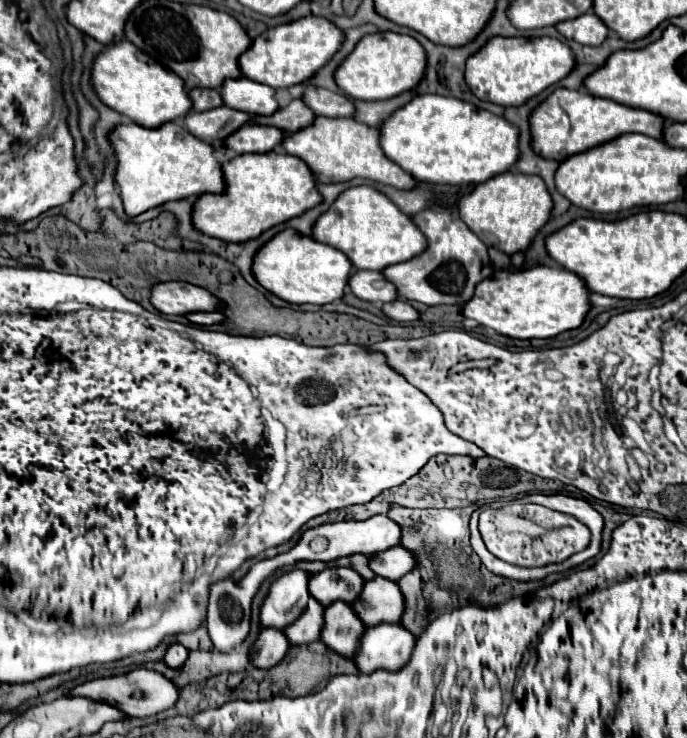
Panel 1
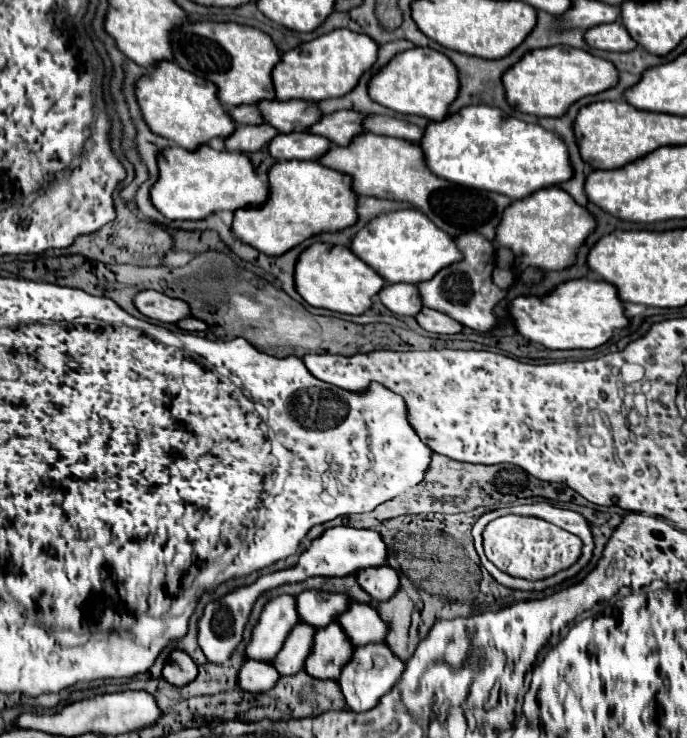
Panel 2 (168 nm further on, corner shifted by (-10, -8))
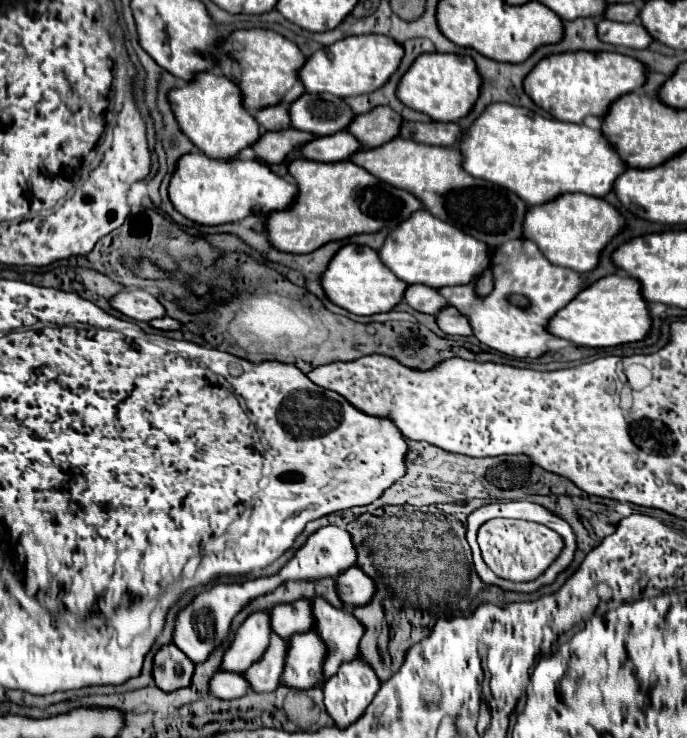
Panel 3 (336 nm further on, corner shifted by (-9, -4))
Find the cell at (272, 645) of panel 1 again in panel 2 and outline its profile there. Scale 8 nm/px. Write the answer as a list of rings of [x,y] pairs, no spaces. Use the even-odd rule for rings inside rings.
[[[246,660],[238,676],[240,688],[248,692],[268,692],[280,680],[278,670],[268,660]]]

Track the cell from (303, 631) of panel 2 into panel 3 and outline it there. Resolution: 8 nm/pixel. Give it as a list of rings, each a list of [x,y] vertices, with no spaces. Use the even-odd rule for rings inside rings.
[[[271,636],[265,654],[249,670],[243,672],[243,678],[249,682],[253,692],[273,692],[279,686],[285,660],[285,646],[285,640],[277,640],[277,636]]]

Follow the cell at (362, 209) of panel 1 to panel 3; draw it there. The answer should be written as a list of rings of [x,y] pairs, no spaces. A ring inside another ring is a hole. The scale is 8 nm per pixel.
[[[427,210],[415,212],[409,220],[391,230],[379,250],[383,264],[407,284],[425,284],[433,288],[463,286],[477,280],[489,268],[489,248],[473,236],[461,232],[449,222],[441,222]]]

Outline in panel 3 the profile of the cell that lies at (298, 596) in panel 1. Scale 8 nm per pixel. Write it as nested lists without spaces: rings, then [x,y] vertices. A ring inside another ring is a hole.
[[[267,612],[251,614],[235,632],[235,640],[223,654],[223,672],[245,672],[253,662],[257,662],[269,644],[269,616]]]

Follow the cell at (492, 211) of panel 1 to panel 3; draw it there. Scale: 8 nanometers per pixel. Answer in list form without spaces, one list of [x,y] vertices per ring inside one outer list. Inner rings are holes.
[[[561,196],[561,200],[553,200],[553,204],[541,204],[541,208],[529,208],[529,216],[525,216],[525,238],[533,240],[545,258],[551,264],[567,266],[575,272],[591,272],[599,264],[599,254],[613,240],[613,236],[621,234],[625,228],[623,214],[605,200],[597,200],[595,196]]]

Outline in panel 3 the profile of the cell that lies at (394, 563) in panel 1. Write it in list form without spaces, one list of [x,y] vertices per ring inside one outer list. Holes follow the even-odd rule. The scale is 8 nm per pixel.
[[[351,566],[349,570],[341,572],[335,584],[337,584],[337,596],[345,608],[363,606],[375,594],[375,582],[369,576],[365,576],[357,566]]]

